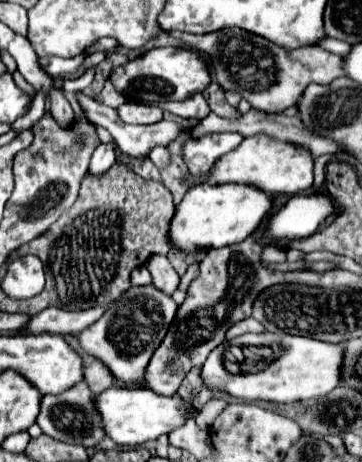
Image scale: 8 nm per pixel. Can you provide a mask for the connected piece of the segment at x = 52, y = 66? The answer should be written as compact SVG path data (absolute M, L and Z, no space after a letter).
M81 53L81 55L71 57L71 59L59 59L59 57L51 59L51 57L41 57L39 63L41 63L41 67L43 67L47 73L51 73L53 77L59 77L61 73L77 73L87 57L89 57L89 53Z

